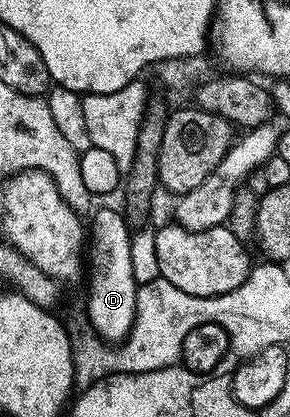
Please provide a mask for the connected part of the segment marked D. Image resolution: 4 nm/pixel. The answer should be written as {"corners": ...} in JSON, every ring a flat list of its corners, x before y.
{"corners":[[98,209,94,218,88,221,88,277,90,286,86,289,86,317,90,320,89,328,106,343,122,343,133,329,136,319,136,297,138,283,132,271,132,238,127,218,114,209]]}

